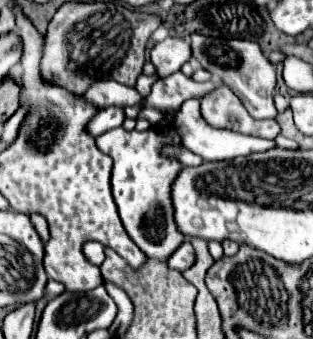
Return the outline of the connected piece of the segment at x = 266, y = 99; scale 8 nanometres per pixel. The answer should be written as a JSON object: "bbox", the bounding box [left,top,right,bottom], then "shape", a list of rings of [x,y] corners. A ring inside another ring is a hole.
{"bbox":[190,34,276,120],"shape":[[[192,34],[190,36],[192,46],[192,58],[200,62],[204,70],[218,76],[228,88],[234,90],[234,94],[242,100],[246,110],[252,118],[264,120],[264,118],[276,118],[276,106],[274,106],[274,86],[276,86],[276,70],[268,62],[268,58],[262,54],[258,42],[252,40],[214,40],[210,36]]]}

